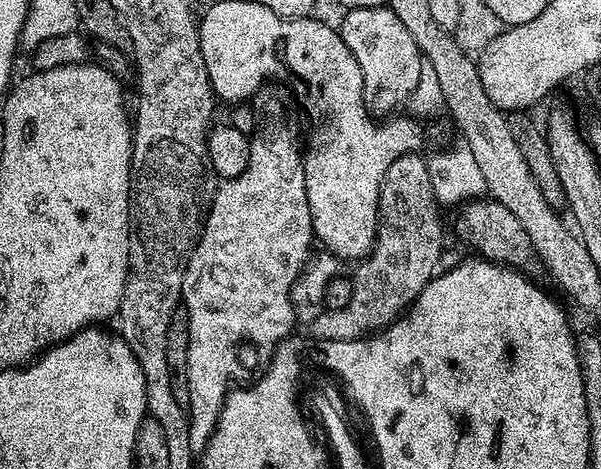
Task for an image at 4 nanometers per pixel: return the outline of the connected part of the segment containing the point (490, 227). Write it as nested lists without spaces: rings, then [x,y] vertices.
[[[482,197],[465,202],[456,212],[454,229],[457,235],[476,249],[485,260],[504,264],[532,277],[543,272],[542,261],[535,248],[532,247],[531,237],[516,218],[499,201]]]

